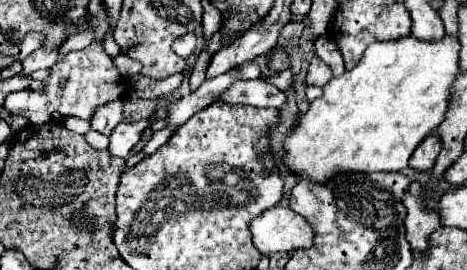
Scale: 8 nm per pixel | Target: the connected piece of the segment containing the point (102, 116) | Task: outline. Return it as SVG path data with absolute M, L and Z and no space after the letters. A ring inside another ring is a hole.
M122 99L98 107L94 117L90 119L90 125L92 125L94 131L110 137L112 129L120 123L120 119L122 119Z

